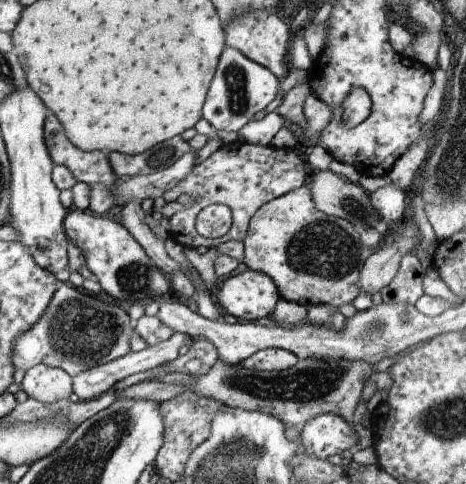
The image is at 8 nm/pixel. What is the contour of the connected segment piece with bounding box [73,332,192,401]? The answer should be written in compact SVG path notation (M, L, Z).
M174 332L166 342L161 342L156 346L146 347L140 352L128 352L120 358L111 360L106 364L96 365L90 367L84 372L80 372L78 376L73 378L73 392L76 393L80 401L89 401L100 396L103 392L112 389L112 386L118 382L118 380L124 380L126 376L132 376L138 372L144 372L165 364L168 361L174 360L178 357L178 352L182 346L189 344L192 339L182 332Z

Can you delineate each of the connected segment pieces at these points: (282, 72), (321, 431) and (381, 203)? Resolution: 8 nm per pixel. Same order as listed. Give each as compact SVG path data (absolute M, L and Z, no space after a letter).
M258 10L258 12L246 12L242 16L236 16L225 30L225 46L238 48L244 56L250 60L262 64L274 73L279 79L285 79L292 71L288 67L288 37L289 24L275 12Z
M322 413L314 416L301 428L300 437L307 454L318 459L332 458L344 450L356 450L360 444L358 433L343 416Z
M394 183L382 186L370 195L372 208L380 214L380 218L387 225L401 221L405 216L405 211L408 211L405 191Z

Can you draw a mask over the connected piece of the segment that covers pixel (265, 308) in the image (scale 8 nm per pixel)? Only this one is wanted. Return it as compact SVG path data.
M251 270L226 278L213 295L228 314L249 321L272 317L280 298L278 288L267 274Z

